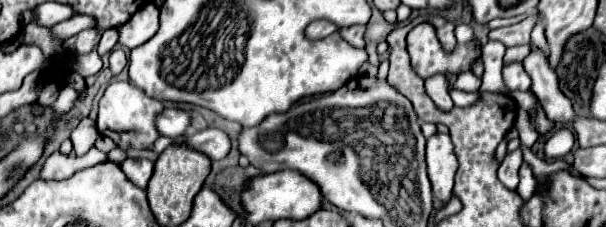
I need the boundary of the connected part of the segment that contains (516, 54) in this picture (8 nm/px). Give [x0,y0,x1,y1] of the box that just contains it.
[504,46,530,64]

